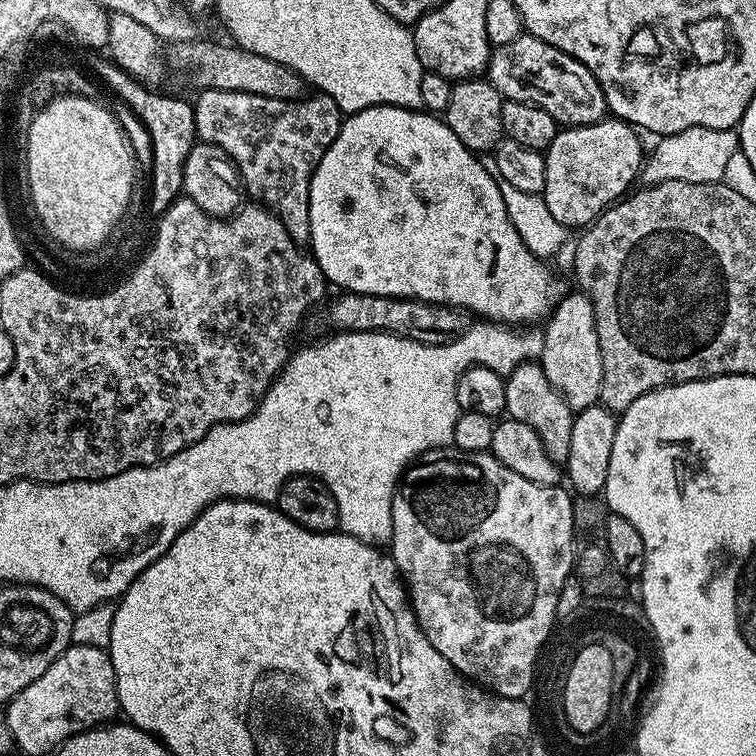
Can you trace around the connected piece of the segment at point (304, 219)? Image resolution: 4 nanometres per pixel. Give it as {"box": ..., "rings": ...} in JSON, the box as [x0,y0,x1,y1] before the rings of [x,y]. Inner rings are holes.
{"box":[194,89,342,246],"rings":[[[203,89],[200,97],[194,100],[196,110],[196,134],[203,143],[213,144],[222,149],[228,159],[236,166],[243,187],[252,196],[261,196],[263,203],[275,212],[282,226],[286,226],[286,234],[295,244],[301,246],[309,243],[310,234],[310,182],[312,171],[318,166],[322,154],[338,138],[342,113],[334,98],[323,94],[305,95],[299,100],[279,100],[278,98],[262,98],[258,94],[242,94],[226,90]]]}

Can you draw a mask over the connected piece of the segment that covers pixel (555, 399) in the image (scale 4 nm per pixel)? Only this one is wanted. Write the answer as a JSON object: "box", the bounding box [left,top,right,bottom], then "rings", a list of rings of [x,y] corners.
{"box":[504,362,574,465],"rings":[[[536,362],[520,364],[506,377],[504,385],[506,386],[504,412],[511,419],[526,422],[526,426],[530,426],[534,434],[538,434],[538,438],[542,440],[542,446],[546,448],[546,454],[552,456],[553,463],[567,465],[574,413],[571,406],[556,393],[554,386],[550,386],[550,378],[546,378],[543,368]]]}

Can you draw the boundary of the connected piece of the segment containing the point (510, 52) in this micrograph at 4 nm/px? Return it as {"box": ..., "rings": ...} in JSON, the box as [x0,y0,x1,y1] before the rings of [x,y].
{"box":[487,34,605,125],"rings":[[[521,34],[491,53],[487,79],[504,100],[517,100],[538,106],[555,118],[557,125],[595,124],[605,119],[604,95],[590,70],[570,54],[542,42],[536,36]]]}

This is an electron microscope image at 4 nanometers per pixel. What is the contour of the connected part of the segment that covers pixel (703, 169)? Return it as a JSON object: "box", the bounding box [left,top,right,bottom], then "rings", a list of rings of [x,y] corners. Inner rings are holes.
{"box":[642,128,738,185],"rings":[[[691,128],[678,134],[659,137],[656,149],[647,153],[642,164],[645,185],[661,184],[667,180],[719,184],[726,174],[726,162],[738,151],[738,136],[731,128]]]}

